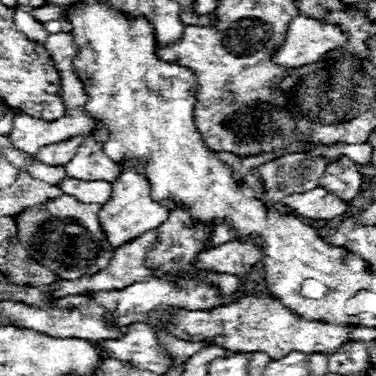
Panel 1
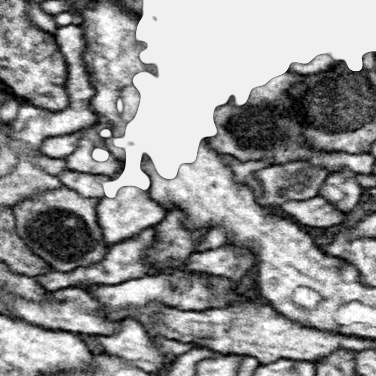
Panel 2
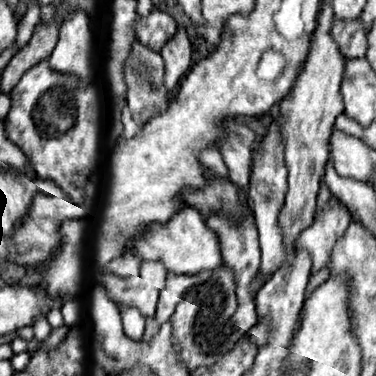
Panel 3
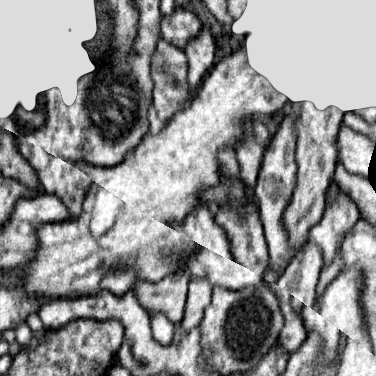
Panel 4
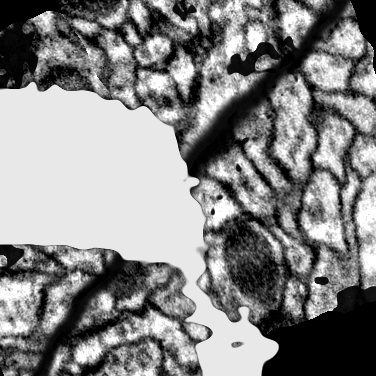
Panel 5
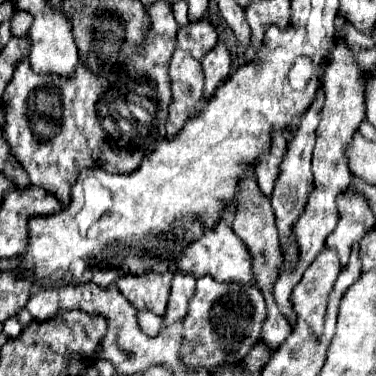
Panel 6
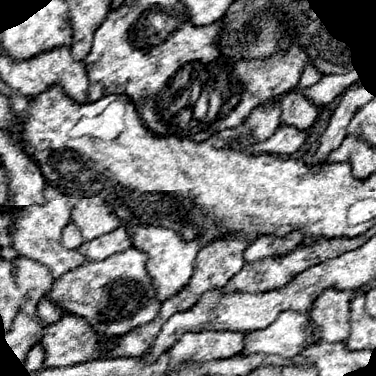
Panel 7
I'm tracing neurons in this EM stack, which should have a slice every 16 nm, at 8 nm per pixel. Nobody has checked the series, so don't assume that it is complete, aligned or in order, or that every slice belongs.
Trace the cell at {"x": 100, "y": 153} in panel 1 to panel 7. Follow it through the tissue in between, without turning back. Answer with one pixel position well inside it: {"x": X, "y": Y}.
{"x": 92, "y": 216}

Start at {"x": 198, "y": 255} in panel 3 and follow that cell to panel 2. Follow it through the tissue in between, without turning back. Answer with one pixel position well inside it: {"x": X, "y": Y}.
{"x": 127, "y": 211}

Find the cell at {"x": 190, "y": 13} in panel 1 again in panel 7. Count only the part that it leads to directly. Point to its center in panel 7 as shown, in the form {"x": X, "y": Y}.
{"x": 43, "y": 23}

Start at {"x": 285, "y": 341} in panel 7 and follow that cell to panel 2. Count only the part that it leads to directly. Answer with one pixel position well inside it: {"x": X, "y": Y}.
{"x": 131, "y": 343}

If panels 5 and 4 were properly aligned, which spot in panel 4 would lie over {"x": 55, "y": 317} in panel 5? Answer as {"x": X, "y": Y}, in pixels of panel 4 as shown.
{"x": 19, "y": 235}

